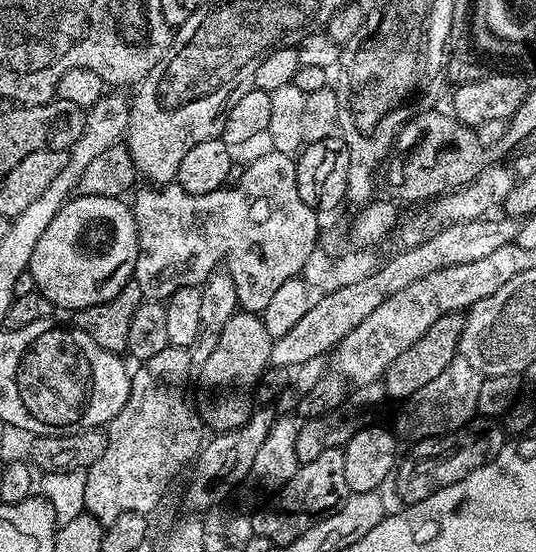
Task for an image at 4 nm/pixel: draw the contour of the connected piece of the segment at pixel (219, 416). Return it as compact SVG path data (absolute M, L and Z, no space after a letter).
M237 310L224 323L224 330L217 339L212 354L198 365L196 377L196 407L201 423L215 433L238 428L250 417L255 407L256 389L266 370L271 367L270 355L275 337L268 334L261 315L256 312Z

